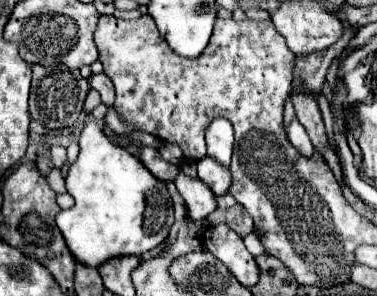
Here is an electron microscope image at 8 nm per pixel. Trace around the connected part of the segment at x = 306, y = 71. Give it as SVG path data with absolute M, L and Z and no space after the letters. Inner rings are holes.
M345 26L343 36L329 46L323 52L309 52L309 54L299 54L295 56L295 66L293 66L293 88L295 90L305 90L311 92L313 96L317 96L321 92L323 80L325 80L325 72L327 66L333 58L341 56L341 52L347 48L347 44L353 40L357 28L353 26Z

